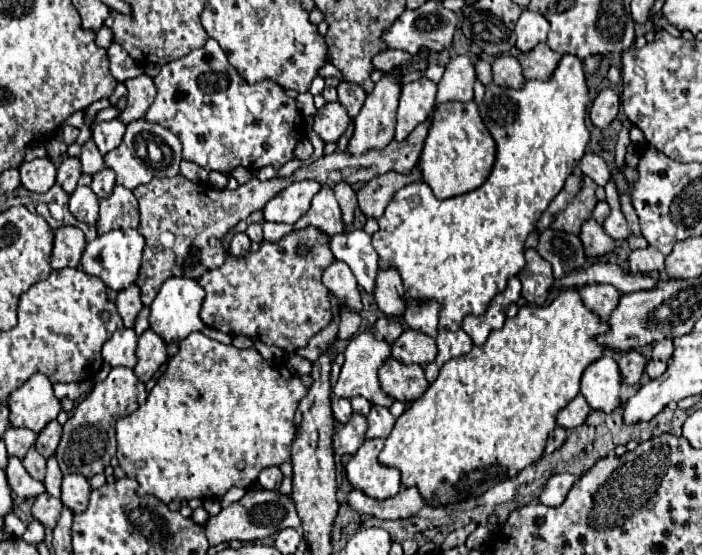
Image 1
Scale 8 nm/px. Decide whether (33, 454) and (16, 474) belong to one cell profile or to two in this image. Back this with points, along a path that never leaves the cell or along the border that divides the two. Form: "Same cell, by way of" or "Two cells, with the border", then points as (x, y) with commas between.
Two cells, with the border (22, 459), (23, 466), (25, 466), (27, 472), (29, 472), (29, 474), (31, 474), (31, 476), (35, 478), (35, 480), (43, 481)

